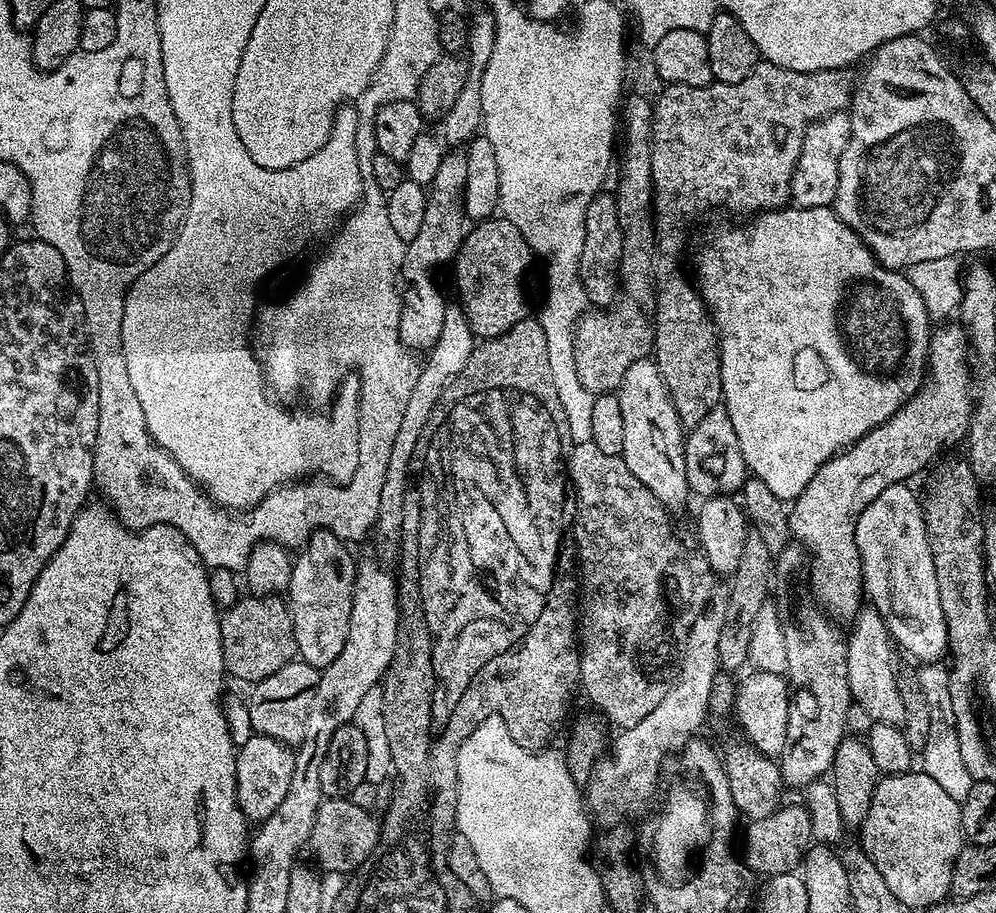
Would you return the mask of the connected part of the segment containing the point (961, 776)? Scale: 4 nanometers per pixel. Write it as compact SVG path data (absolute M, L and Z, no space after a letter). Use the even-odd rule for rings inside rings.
M924 662L919 665L918 671L922 682L922 694L930 705L930 734L926 746L922 749L922 756L924 756L922 770L930 778L934 778L934 782L938 782L938 786L942 786L942 790L946 790L950 798L964 800L966 794L970 794L973 779L966 762L962 762L962 746L958 742L954 705L948 685L949 669L940 662Z

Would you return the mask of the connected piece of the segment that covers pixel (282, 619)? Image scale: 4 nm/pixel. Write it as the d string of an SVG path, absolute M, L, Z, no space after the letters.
M244 594L241 600L239 597L223 609L220 633L227 675L245 680L248 686L255 686L259 680L270 678L270 674L282 670L282 666L297 655L292 614L280 596Z

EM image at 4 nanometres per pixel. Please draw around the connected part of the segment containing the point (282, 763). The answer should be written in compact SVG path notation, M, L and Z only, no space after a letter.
M253 734L248 742L238 748L236 753L236 797L245 820L259 822L270 818L270 814L274 814L274 810L278 810L282 798L286 798L286 790L290 790L290 778L294 778L295 761L296 753L289 745L269 736Z

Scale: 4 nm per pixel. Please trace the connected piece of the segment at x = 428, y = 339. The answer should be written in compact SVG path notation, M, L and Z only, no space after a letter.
M452 150L444 155L438 174L435 174L428 192L428 205L422 227L418 229L418 238L407 241L404 253L404 267L400 269L402 281L402 301L400 338L411 350L427 350L434 346L438 334L442 334L442 318L446 299L436 289L436 280L432 271L444 263L456 259L456 253L462 247L466 235L466 217L464 215L464 179L466 178L466 158L464 152Z

